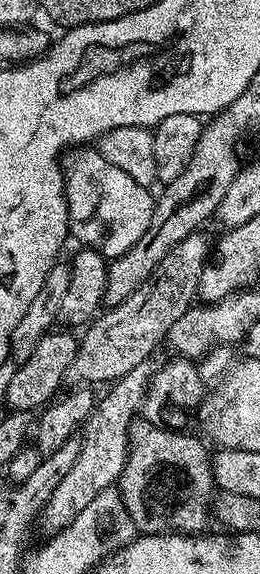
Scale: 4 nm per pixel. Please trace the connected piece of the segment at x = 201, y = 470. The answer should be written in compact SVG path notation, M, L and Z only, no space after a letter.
M144 416L134 417L129 426L129 455L115 486L121 491L123 504L141 534L190 534L198 529L197 514L210 509L215 494L211 450L193 434L161 428Z

